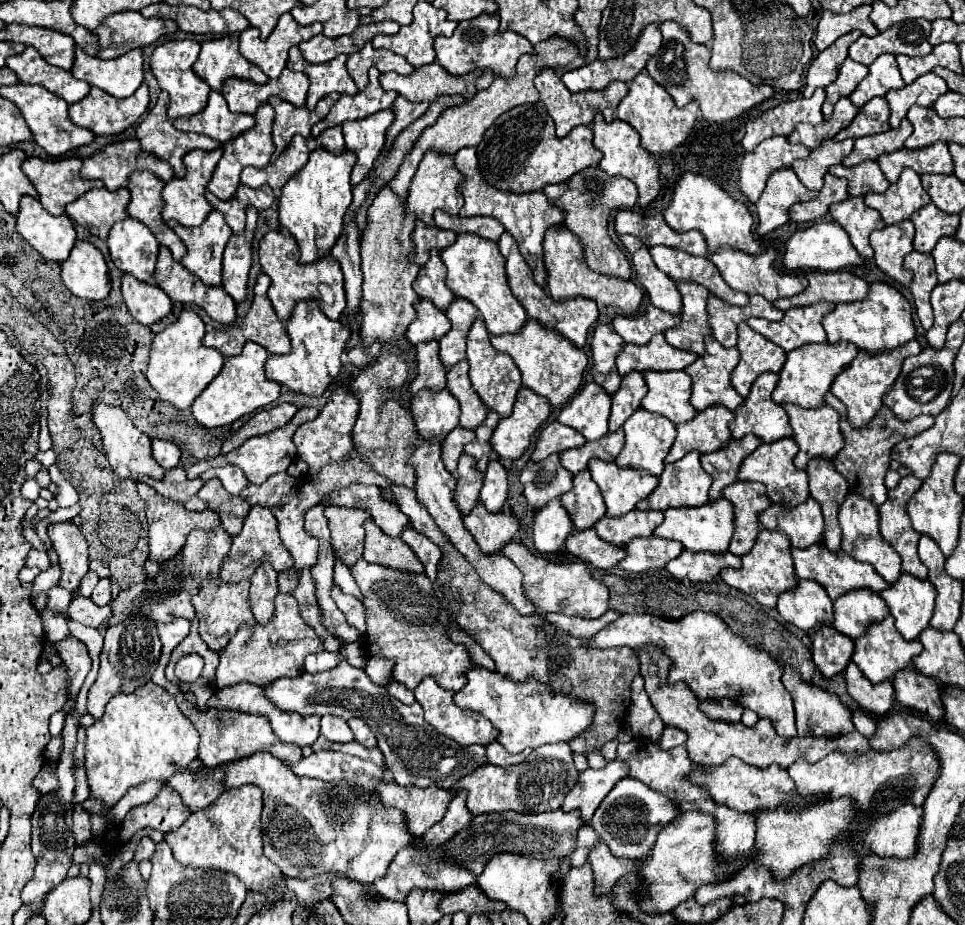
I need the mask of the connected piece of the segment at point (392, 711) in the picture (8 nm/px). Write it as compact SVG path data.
M347 661L339 663L331 671L323 673L303 673L293 679L275 679L263 687L263 693L275 707L283 711L295 711L299 715L335 715L341 719L361 717L373 733L379 737L379 749L385 755L387 769L393 773L395 783L399 785L417 785L417 787L441 787L451 789L459 783L461 777L475 771L487 763L483 745L463 747L453 739L437 733L431 725L425 729L423 709L419 703L403 705L391 697L383 687L375 685L363 669L351 667Z

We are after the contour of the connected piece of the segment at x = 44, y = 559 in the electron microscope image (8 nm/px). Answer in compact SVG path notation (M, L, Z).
M31 549L29 551L29 557L27 557L27 563L33 563L37 565L41 571L49 567L49 557L47 557L47 551L37 551L37 549Z

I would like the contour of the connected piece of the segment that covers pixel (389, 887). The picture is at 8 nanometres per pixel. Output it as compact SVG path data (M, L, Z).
M405 847L403 851L399 851L399 855L395 855L393 863L389 865L389 871L385 877L377 879L373 885L375 889L383 895L383 899L391 899L391 901L403 901L411 889L419 887L419 889L431 889L431 891L439 891L439 893L451 893L451 891L459 891L471 883L475 883L477 875L471 875L471 871L463 871L463 867L455 867L455 863L431 863L431 859L427 859L427 849L417 849L417 847Z

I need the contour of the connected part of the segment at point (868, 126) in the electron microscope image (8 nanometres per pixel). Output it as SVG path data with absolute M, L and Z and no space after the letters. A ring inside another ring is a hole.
M873 97L859 109L857 117L849 123L849 127L835 135L835 141L843 141L847 137L857 139L883 131L889 131L889 107L883 97Z

